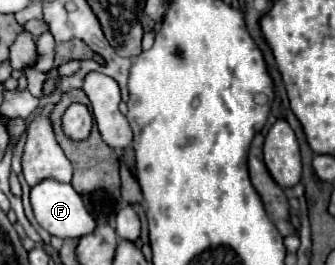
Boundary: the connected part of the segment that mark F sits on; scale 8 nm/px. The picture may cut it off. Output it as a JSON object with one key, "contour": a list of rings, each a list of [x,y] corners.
{"contour":[[[46,179],[40,185],[32,187],[30,203],[32,203],[34,217],[40,223],[40,227],[44,227],[50,235],[56,235],[60,239],[78,239],[78,237],[90,235],[96,229],[96,221],[86,211],[82,197],[72,189],[72,185]]]}

